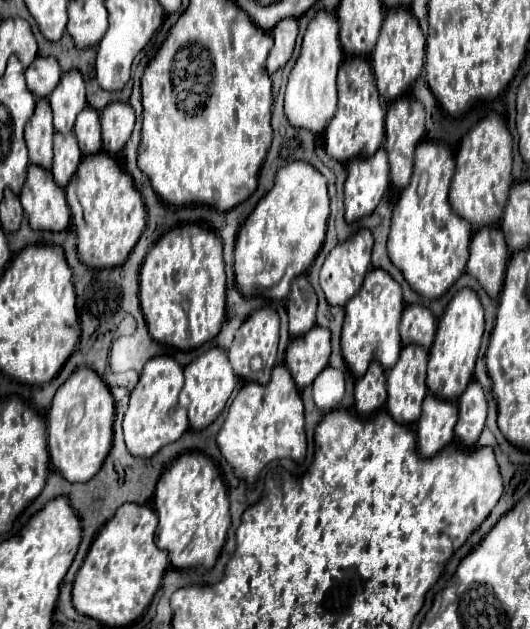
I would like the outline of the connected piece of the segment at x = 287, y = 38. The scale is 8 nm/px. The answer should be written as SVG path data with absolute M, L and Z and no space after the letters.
M288 17L288 19L278 21L278 25L272 31L274 47L272 47L272 51L268 55L268 61L266 61L268 73L274 73L274 71L282 69L286 65L286 61L292 57L296 35L298 35L298 21L296 19Z

